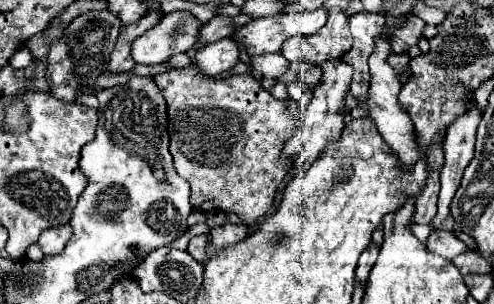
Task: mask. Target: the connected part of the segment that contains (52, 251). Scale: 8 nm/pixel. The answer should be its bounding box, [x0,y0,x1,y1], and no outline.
[38,223,72,255]

